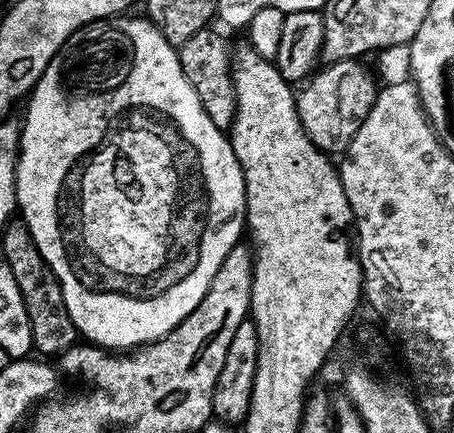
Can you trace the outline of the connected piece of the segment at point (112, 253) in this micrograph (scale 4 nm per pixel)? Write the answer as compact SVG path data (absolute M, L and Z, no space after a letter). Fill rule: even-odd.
M148 16L120 18L119 27L131 39L133 44L133 66L131 75L119 83L110 93L90 93L68 97L62 78L57 75L40 77L27 98L29 110L25 113L25 126L19 129L19 156L17 159L17 209L20 220L25 222L27 231L31 231L31 239L35 239L35 247L39 247L39 255L51 267L57 276L57 282L63 295L63 303L67 307L67 315L71 315L71 323L78 334L86 342L100 345L110 351L132 351L142 345L149 345L161 337L166 337L172 329L207 295L211 287L211 279L215 279L215 271L227 259L227 255L242 240L245 224L245 176L239 167L239 159L235 159L235 151L231 147L228 136L203 111L203 103L199 103L199 95L195 95L195 87L187 83L187 75L183 75L181 54L175 46L161 34ZM181 133L201 133L201 153Z

